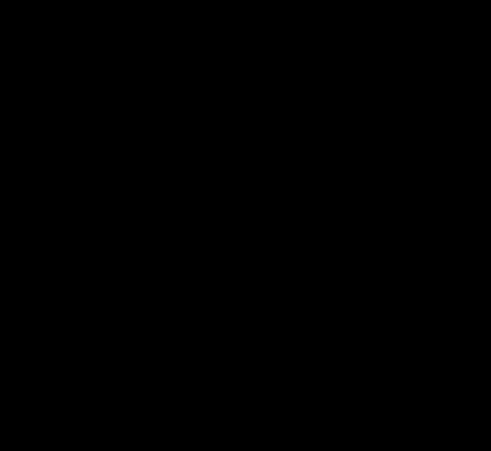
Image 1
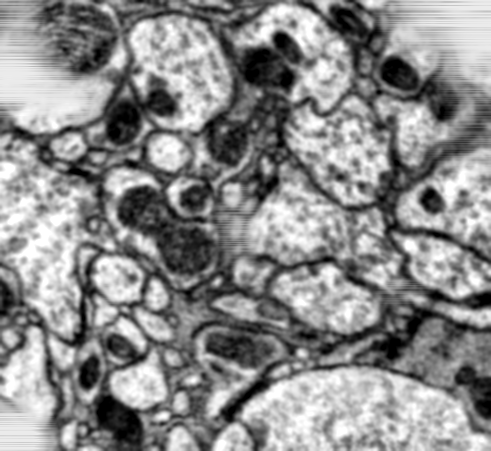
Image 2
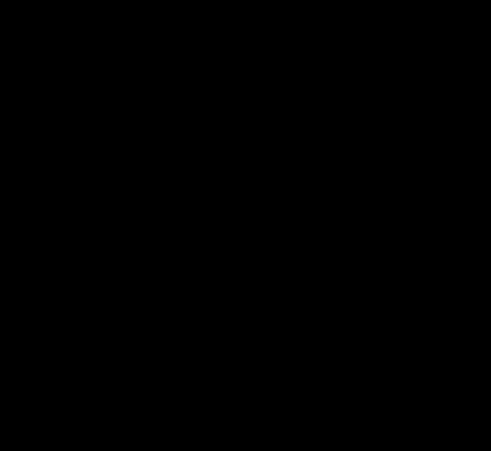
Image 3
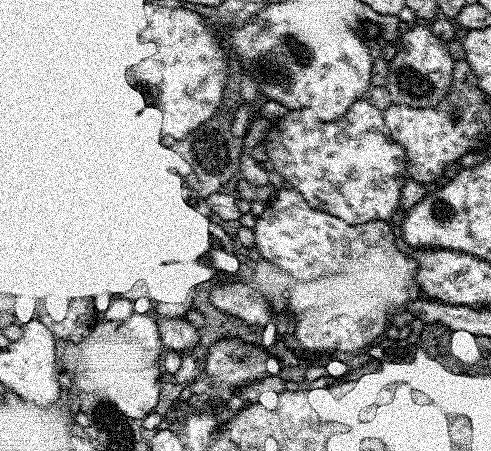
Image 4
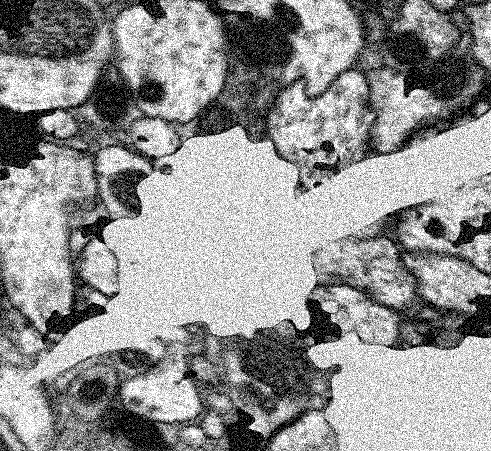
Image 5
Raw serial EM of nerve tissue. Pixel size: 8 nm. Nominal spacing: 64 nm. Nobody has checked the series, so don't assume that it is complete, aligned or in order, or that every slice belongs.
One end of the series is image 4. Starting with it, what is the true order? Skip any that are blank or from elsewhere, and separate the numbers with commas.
4, 2, 5

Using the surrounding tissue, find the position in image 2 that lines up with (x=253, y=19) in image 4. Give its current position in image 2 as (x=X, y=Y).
(x=253, y=23)

